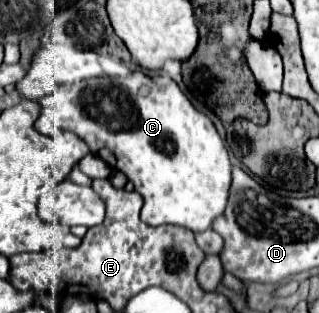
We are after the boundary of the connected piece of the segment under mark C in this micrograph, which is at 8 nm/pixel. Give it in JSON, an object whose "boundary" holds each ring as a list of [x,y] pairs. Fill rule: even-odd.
{"boundary":[[[133,71],[127,77],[91,77],[75,81],[65,91],[53,91],[39,99],[41,115],[35,121],[39,133],[47,133],[47,127],[59,127],[81,137],[93,155],[107,161],[111,167],[115,163],[117,171],[123,171],[127,179],[135,185],[135,191],[143,197],[141,221],[147,225],[185,225],[191,231],[209,229],[213,217],[219,217],[225,211],[229,181],[231,181],[231,161],[227,147],[223,145],[211,119],[197,111],[191,101],[181,93],[177,83],[161,75],[143,75]]]}

